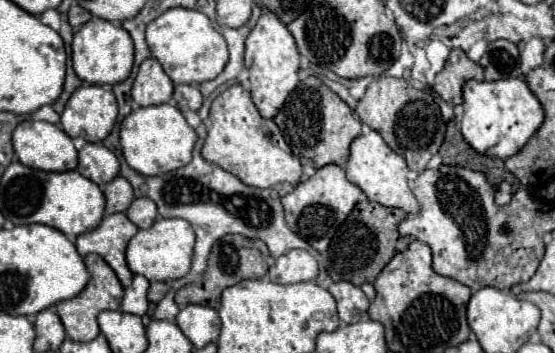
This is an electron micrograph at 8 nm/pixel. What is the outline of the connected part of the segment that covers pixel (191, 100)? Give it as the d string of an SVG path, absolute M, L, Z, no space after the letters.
M177 85L173 99L181 111L187 111L187 109L197 111L201 107L201 101L203 101L197 85Z

